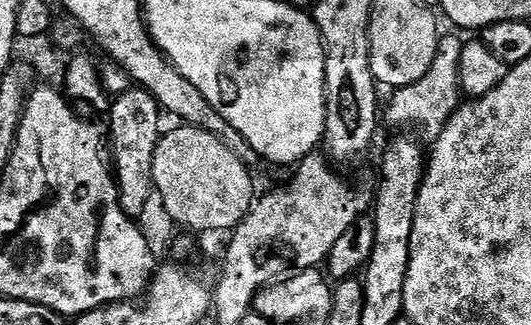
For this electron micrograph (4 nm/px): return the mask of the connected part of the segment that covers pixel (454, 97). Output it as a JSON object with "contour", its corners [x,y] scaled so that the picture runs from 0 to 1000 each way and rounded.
{"contour":[[[840,102],[831,111],[827,157],[819,163],[817,194],[812,197],[810,218],[785,258],[768,258],[736,289],[738,305],[727,354],[742,388],[761,391],[772,378],[782,378],[783,388],[795,391],[812,412],[810,418],[817,422],[836,397],[838,378],[866,332],[870,289],[863,197],[868,182],[874,126],[864,105],[853,105],[844,108]]]}

